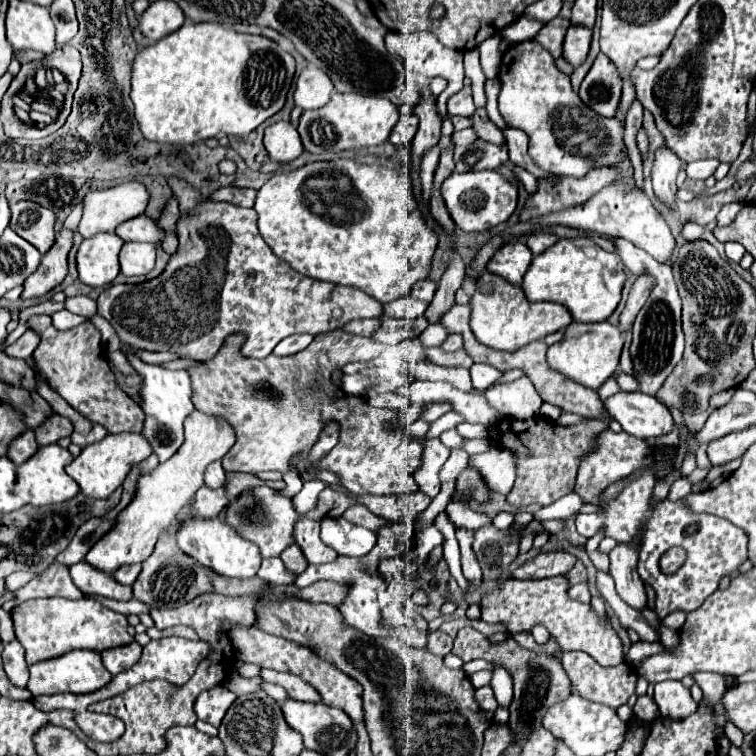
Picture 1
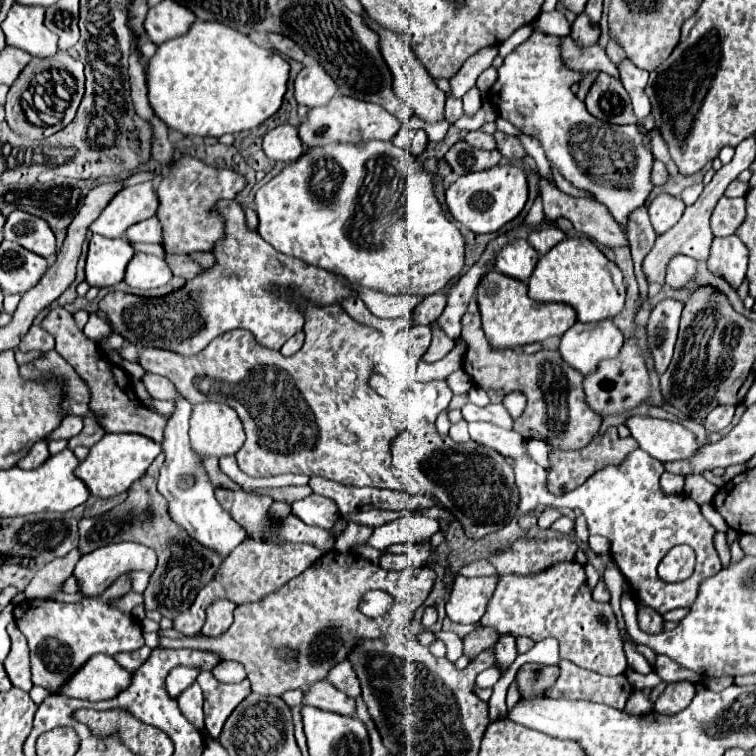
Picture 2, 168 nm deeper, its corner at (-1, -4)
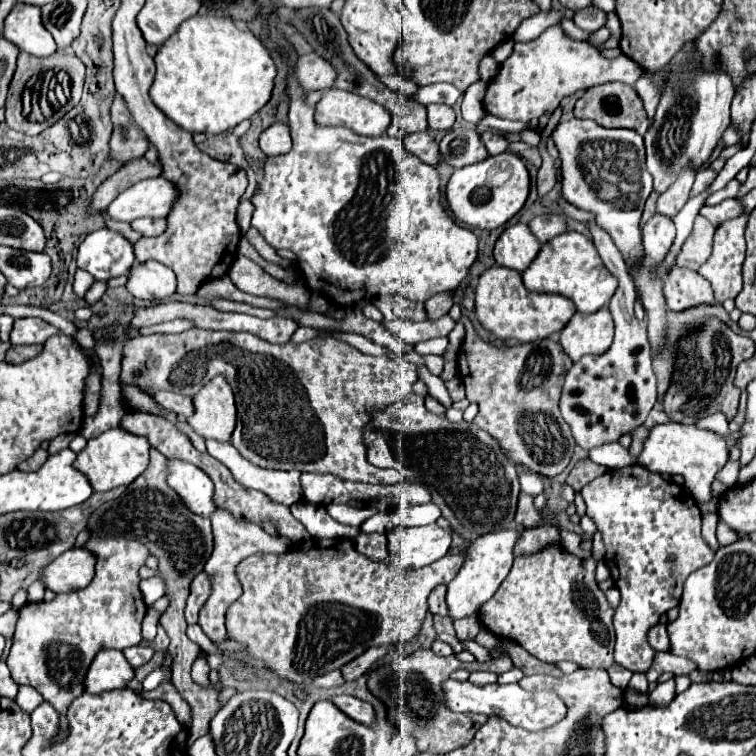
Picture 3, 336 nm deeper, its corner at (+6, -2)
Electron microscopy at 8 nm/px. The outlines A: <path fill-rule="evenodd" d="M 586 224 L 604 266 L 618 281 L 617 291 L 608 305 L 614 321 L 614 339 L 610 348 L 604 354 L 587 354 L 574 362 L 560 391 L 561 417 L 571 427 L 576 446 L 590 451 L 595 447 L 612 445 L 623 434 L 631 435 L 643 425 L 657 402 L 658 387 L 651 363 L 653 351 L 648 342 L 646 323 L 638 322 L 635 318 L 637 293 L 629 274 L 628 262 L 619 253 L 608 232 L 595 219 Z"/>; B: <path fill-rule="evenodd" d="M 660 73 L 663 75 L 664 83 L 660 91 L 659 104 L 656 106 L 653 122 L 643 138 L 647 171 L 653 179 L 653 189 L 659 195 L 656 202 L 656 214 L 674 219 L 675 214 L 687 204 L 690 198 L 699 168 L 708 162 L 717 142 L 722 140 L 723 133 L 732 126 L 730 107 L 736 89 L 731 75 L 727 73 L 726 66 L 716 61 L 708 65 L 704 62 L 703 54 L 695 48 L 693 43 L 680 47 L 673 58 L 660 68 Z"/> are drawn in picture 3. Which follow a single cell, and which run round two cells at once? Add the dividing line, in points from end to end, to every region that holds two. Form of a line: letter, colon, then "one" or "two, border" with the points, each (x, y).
A: one
B: two, border (695, 173), (689, 167), (686, 167), (671, 185), (659, 195)

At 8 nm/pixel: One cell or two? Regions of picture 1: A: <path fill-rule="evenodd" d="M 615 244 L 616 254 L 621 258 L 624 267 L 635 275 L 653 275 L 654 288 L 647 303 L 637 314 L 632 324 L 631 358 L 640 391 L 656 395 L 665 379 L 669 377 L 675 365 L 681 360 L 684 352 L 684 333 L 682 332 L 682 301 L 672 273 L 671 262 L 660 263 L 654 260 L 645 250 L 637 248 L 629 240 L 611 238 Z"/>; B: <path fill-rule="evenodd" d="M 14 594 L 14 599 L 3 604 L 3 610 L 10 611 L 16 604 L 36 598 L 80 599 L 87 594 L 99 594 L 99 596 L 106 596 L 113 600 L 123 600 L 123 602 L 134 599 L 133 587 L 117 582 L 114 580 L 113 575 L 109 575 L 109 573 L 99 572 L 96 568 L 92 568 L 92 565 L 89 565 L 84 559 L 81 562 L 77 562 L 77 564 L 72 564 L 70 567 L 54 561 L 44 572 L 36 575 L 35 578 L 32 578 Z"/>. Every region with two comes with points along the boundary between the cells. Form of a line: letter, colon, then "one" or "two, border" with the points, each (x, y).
A: one
B: two, border (69, 567), (71, 582), (83, 595)

